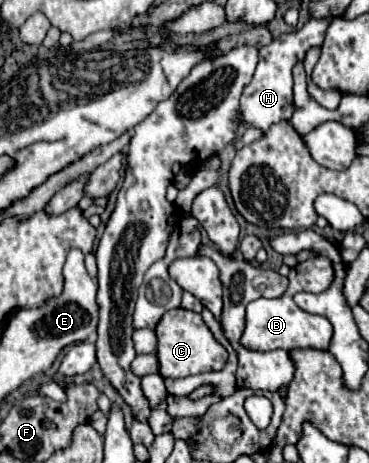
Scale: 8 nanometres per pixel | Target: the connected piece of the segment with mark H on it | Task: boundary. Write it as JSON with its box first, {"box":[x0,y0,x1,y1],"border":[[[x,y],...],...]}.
{"box":[240,16,334,128],"border":[[[326,16],[326,18],[310,18],[304,28],[288,32],[278,36],[274,42],[270,42],[268,46],[260,48],[260,62],[258,68],[254,72],[252,82],[244,88],[242,98],[240,98],[240,122],[246,122],[250,126],[256,128],[270,128],[272,124],[280,122],[280,120],[288,120],[294,112],[294,104],[292,104],[292,68],[296,62],[304,60],[304,54],[310,46],[320,46],[324,42],[326,30],[330,26],[330,22],[334,20],[334,16]]]}

